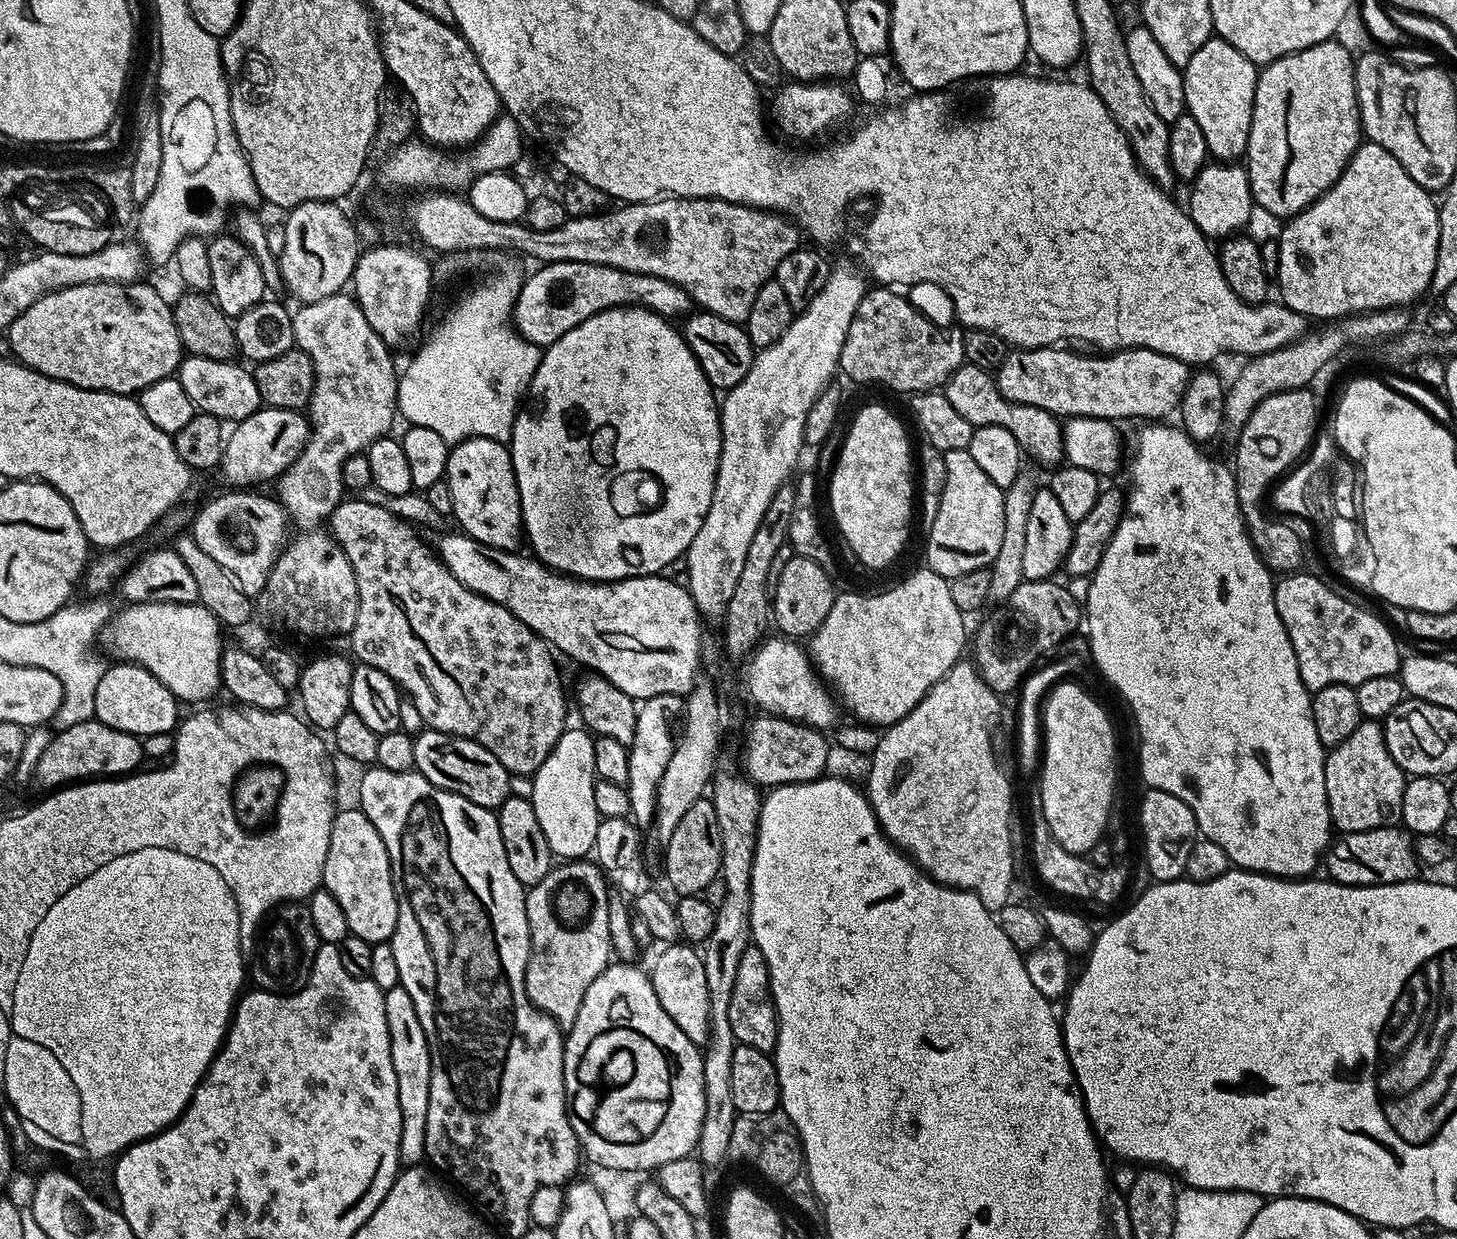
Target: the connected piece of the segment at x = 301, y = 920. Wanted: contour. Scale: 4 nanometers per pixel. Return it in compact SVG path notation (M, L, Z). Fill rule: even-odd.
M289 902L281 904L271 913L272 925L260 936L260 945L256 948L256 957L250 960L250 980L261 992L291 994L300 992L310 982L310 974L314 970L314 958L318 954L322 941L318 938L318 930L314 930L314 921L310 919L307 903Z

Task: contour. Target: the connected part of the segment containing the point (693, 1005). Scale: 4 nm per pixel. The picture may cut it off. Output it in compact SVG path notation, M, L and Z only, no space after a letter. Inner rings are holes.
M687 942L669 943L660 948L656 961L650 967L650 979L662 1010L674 1018L678 1030L698 1046L708 1043L710 1030L710 998L706 994L706 970L704 957L693 945Z

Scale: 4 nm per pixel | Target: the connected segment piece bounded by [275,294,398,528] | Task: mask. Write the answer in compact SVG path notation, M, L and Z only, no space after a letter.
M337 294L330 298L322 298L318 302L310 302L309 304L300 304L295 311L292 312L292 329L294 330L295 347L301 348L310 358L310 362L314 366L314 374L316 375L316 385L312 391L312 397L308 400L306 409L306 419L310 425L308 440L304 443L304 449L298 454L296 461L287 468L286 471L278 478L275 485L275 495L278 497L280 507L284 509L289 521L301 524L304 528L312 528L315 524L320 524L329 519L333 510L342 503L342 497L345 495L346 489L342 482L342 466L351 456L361 455L373 442L379 440L381 436L389 435L393 431L392 419L397 419L398 409L396 407L396 382L398 379L398 368L392 365L392 356L389 345L382 342L382 338L374 330L374 326L370 326L370 322L366 322L366 314L362 314L360 303L348 294Z

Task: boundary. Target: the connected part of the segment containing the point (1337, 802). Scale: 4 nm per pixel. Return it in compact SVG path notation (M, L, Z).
M1365 719L1346 742L1331 749L1324 762L1324 773L1333 829L1341 833L1361 832L1386 828L1400 820L1406 773L1390 758L1383 727L1377 721Z

